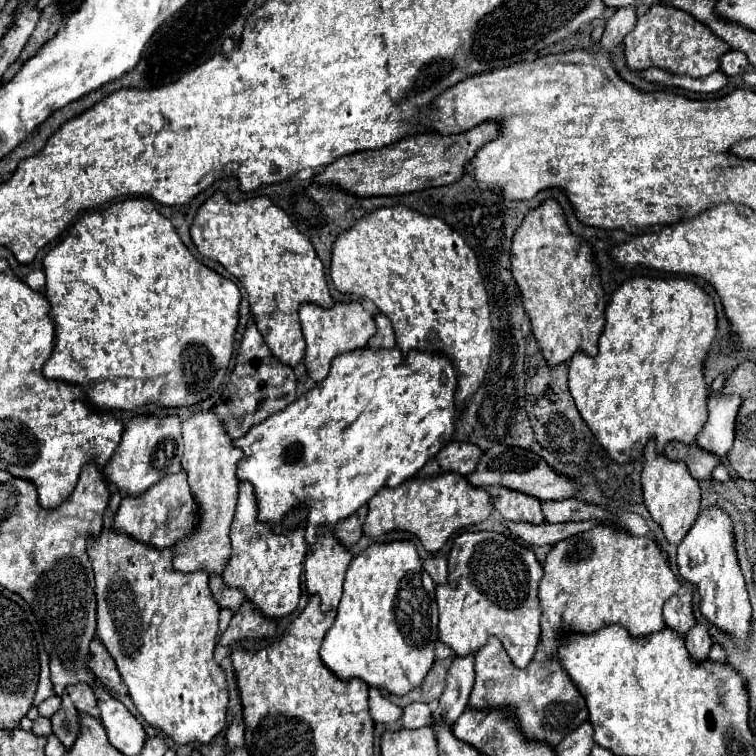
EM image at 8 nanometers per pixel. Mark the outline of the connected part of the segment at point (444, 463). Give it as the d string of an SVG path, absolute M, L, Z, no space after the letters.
M450 441L450 445L446 445L436 457L432 457L424 465L424 469L418 471L416 477L428 477L432 473L436 475L436 473L444 473L444 471L454 471L454 473L460 473L466 477L474 471L480 457L482 457L482 449L478 449L476 445Z

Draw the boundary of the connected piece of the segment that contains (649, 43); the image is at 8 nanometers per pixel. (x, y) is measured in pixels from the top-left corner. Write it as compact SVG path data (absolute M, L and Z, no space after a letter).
M654 5L642 17L638 17L634 29L623 41L627 66L634 71L644 71L650 67L664 69L672 75L688 75L688 77L706 77L718 69L718 59L730 45L712 33L710 27L696 21L690 13L670 7L670 5Z

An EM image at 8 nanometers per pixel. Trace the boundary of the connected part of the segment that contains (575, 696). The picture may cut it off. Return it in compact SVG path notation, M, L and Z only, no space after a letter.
M490 637L488 643L476 651L476 683L470 695L470 707L510 707L520 721L522 731L538 741L558 745L566 733L574 731L588 719L584 697L572 685L568 673L552 657L532 659L528 667L516 667L498 637Z

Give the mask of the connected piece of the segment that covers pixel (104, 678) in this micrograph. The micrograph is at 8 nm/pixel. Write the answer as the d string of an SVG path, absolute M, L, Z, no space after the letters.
M94 637L92 643L90 643L90 663L88 663L88 667L108 687L112 687L116 691L122 691L124 689L122 679L118 677L118 669L114 665L114 659L110 657L110 653L106 651L106 647L100 643L98 637Z

